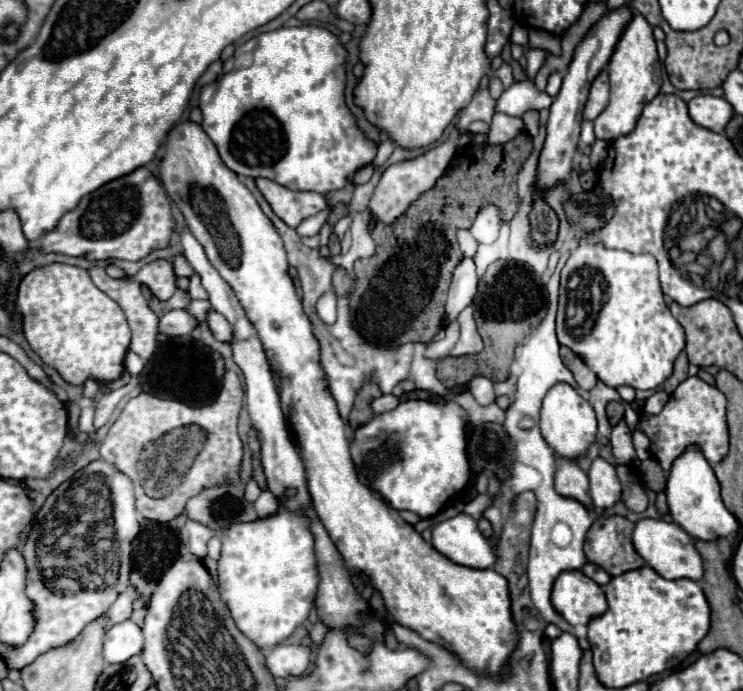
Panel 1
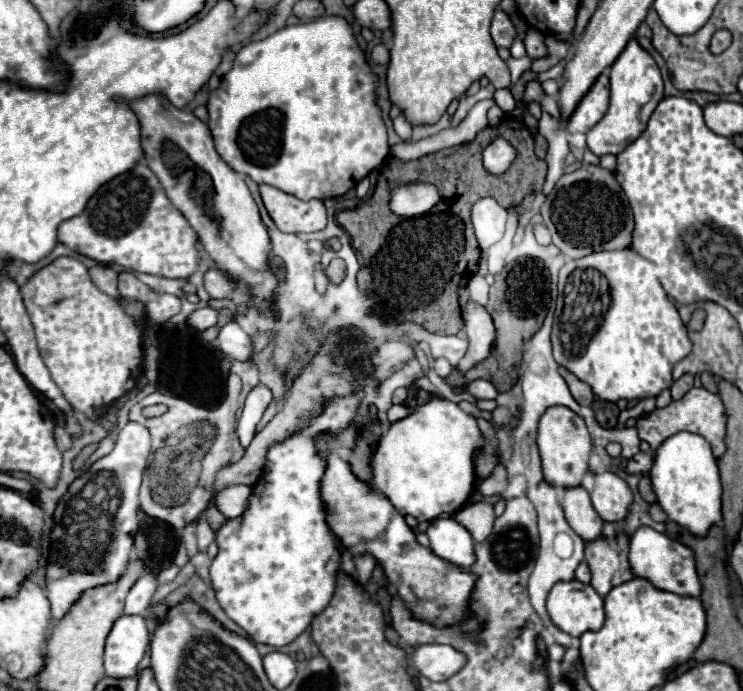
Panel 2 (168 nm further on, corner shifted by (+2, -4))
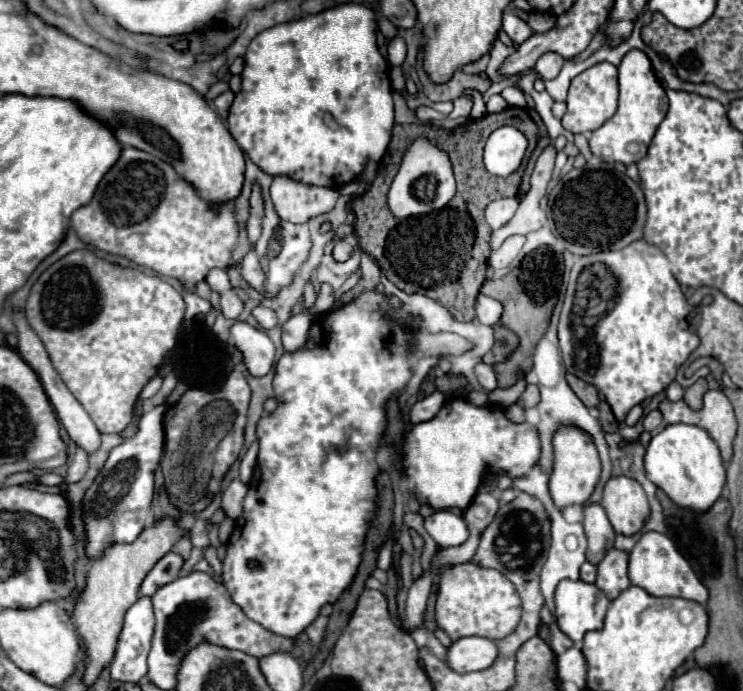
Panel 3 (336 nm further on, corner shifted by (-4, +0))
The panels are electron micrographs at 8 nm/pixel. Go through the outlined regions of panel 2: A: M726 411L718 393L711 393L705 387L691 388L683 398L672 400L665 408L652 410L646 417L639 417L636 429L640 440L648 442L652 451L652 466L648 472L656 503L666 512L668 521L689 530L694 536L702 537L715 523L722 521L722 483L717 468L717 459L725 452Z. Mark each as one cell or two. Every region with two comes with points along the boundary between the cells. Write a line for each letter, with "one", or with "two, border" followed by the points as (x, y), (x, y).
A: two, border (652, 453), (669, 435), (686, 430), (698, 433), (710, 446), (716, 459)

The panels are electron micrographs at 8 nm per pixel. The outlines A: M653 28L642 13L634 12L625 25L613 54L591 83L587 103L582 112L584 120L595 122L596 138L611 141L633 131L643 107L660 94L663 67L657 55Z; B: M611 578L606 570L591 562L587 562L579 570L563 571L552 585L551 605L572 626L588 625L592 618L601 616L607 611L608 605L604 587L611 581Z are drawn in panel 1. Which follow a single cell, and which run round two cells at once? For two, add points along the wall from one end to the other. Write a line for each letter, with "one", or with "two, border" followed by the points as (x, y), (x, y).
A: two, border (606, 69), (609, 97), (606, 105), (596, 116), (595, 121)
B: two, border (580, 568), (591, 579), (603, 587)

